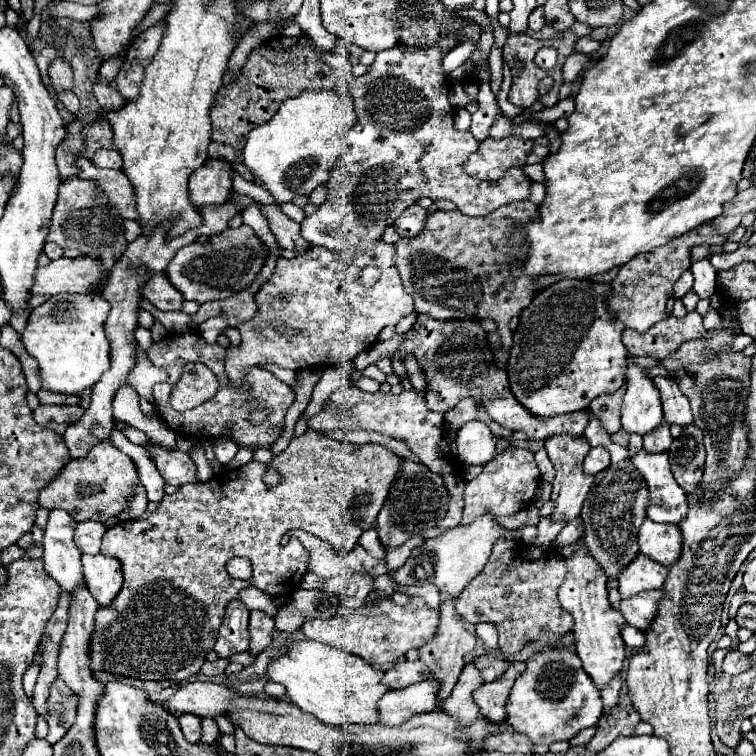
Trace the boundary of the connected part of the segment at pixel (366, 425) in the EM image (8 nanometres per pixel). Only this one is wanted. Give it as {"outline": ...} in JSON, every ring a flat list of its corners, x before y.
{"outline":[[356,385,348,387,348,389,340,389,336,393,330,395,330,401,342,409,344,417,338,417,336,413,324,409,318,415,314,415,308,421,308,427,314,431,334,431,334,429,342,430,358,430,366,429,366,431,378,431,378,433,386,433,390,437,402,439,406,441,406,445,414,451,414,455,426,463,426,467,430,471,440,471,440,475,444,477,446,487,452,493,452,501,450,501,450,515,446,515,444,525,458,525,460,517,462,517,462,509,464,509,464,477,458,473,458,469,440,453,438,449,438,441,442,439,442,425,444,425,444,415,442,413,432,413,426,407,426,399,420,397,414,389,412,391,404,391,400,395,392,395,392,393,364,393,360,391]]}

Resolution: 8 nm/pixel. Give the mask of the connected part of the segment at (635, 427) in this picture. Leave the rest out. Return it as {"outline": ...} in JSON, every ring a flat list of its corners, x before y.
{"outline":[[626,363,626,393,622,399,622,427,628,433,646,435,662,421,660,395,646,369,636,363]]}

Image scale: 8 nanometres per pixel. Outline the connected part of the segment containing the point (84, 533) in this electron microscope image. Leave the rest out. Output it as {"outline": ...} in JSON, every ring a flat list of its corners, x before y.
{"outline":[[84,521,84,523,78,523,74,541,76,541,76,545,78,545,78,549,80,549,82,553,96,555,96,553,100,551,100,543,102,543,102,535,104,535,104,533,106,533,104,523]]}

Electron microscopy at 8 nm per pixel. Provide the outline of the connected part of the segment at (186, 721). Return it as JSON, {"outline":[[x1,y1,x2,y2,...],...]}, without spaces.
{"outline":[[182,715,178,721,180,721,180,729,182,729,184,737,188,741,192,741,192,743,198,743,200,735,202,735,200,717,196,717,196,715]]}

